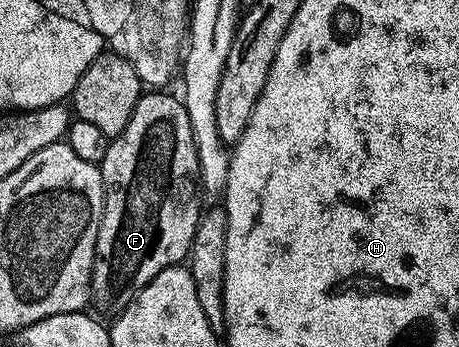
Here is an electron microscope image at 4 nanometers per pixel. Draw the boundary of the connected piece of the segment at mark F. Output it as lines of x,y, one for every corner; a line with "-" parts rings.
147,91
139,98
137,107
133,107
133,115
129,119
129,123
125,127
125,131
121,131
121,135
117,135
108,144
107,154
101,162
103,171
103,214
101,215
101,227
97,231
97,243
95,244
95,262
91,268
91,294
89,296
90,304
95,305
94,312
102,315
107,319
118,317
121,311
125,311
125,307
137,295
137,291
141,291
141,287
145,287
145,283
149,283
149,279
153,279
153,275
161,275
161,271
165,271
165,267
170,265
178,265
188,260
191,244
193,243
193,235
197,231
197,223
201,216
201,204
195,198
195,185
191,182
191,176
196,176
199,161
198,152
195,150
195,141
193,128
190,126
189,115
186,113
186,107
178,96
170,97
169,94
163,93
167,91

